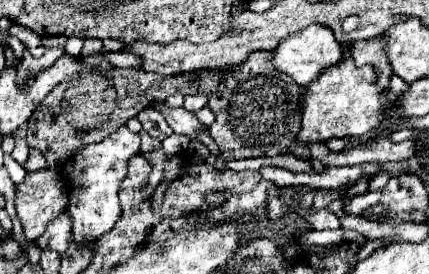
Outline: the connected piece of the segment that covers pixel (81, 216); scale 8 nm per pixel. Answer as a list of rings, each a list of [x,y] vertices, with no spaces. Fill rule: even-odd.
[[[122,126],[100,144],[90,144],[84,150],[76,152],[76,156],[60,168],[60,174],[70,188],[70,204],[66,212],[74,222],[74,242],[92,242],[114,228],[122,214],[118,202],[118,186],[126,178],[128,160],[138,154],[138,148],[140,136]]]

